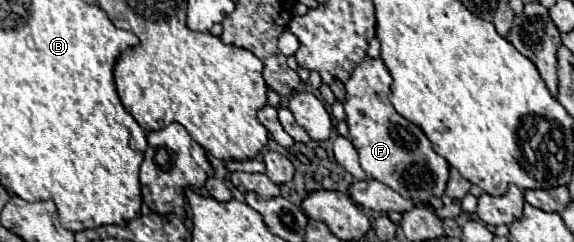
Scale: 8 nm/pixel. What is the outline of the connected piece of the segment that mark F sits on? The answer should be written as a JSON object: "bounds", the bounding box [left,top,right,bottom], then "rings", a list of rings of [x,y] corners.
{"bounds":[346,57,448,201],"rings":[[[366,57],[360,61],[350,79],[346,81],[346,121],[350,127],[350,143],[360,155],[360,165],[370,179],[386,183],[402,197],[414,197],[418,201],[428,201],[430,197],[440,197],[448,183],[448,161],[438,155],[424,135],[424,131],[404,119],[390,103],[392,77],[382,59]]]}

